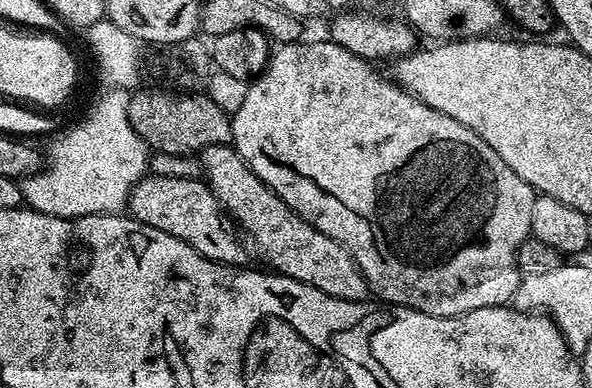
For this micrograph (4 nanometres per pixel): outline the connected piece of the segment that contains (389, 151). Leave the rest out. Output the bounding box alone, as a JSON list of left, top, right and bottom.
[231,43,538,319]

